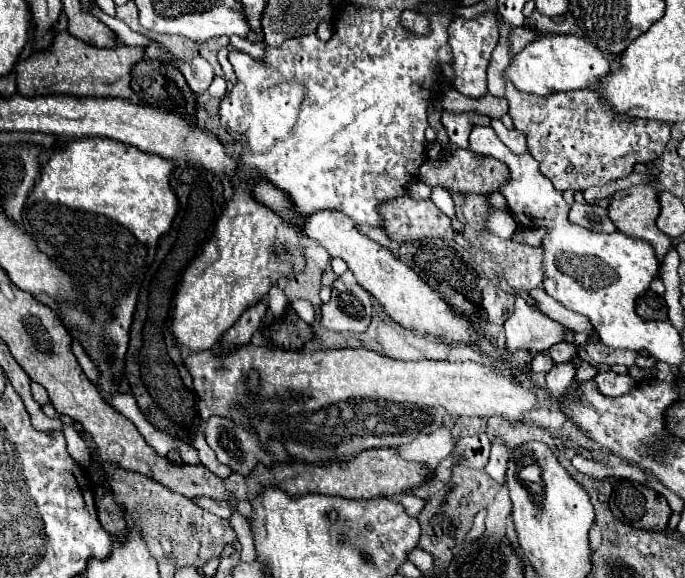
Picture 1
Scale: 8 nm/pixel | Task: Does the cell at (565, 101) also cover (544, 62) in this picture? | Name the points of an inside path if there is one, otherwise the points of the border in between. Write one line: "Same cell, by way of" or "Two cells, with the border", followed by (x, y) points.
Two cells, with the border (506, 80), (512, 81), (512, 84), (517, 89), (525, 93), (534, 93), (543, 97), (561, 91), (597, 89)

